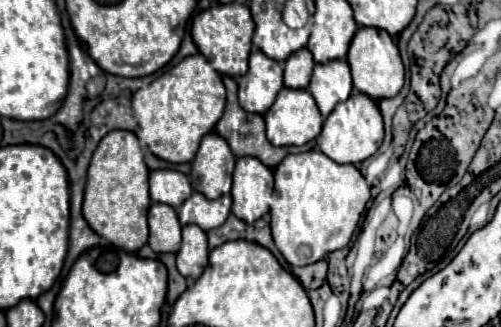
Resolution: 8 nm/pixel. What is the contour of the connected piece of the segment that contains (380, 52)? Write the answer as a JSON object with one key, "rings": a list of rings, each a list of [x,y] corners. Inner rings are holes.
{"rings":[[[366,26],[358,28],[358,32],[352,38],[346,60],[352,70],[354,88],[368,94],[372,100],[396,96],[400,88],[404,86],[404,64],[400,58],[400,50],[394,38],[386,30],[376,30],[376,28],[366,28]]]}

